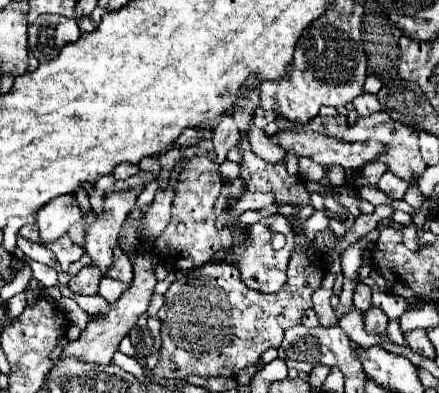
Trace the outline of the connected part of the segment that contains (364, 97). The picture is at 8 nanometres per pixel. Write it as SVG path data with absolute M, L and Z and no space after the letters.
M367 92L361 94L361 96L357 96L357 98L353 100L353 106L355 106L355 110L357 110L359 116L369 116L369 114L381 110L379 100L377 100L373 94L367 94Z

